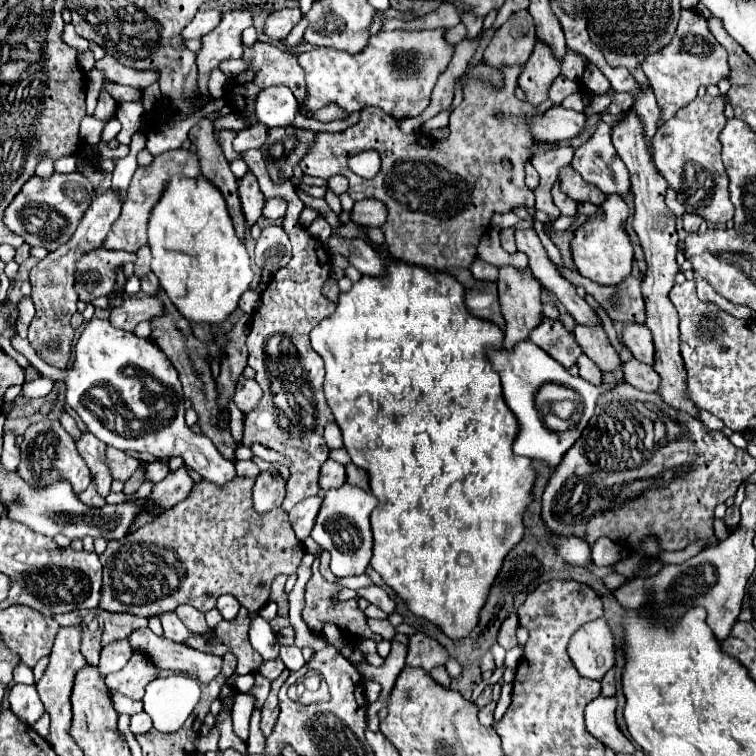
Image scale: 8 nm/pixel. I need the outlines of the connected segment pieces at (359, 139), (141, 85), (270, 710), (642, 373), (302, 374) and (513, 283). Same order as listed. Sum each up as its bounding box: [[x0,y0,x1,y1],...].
[[300,65,540,269],[96,55,158,89],[260,669,290,737],[622,359,658,391],[240,149,336,511],[498,265,542,347]]

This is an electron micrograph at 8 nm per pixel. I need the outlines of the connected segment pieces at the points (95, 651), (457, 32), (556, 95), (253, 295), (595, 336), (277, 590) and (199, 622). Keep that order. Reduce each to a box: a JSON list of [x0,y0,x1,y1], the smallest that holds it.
[[80,625,102,665],[445,23,467,45],[550,75,580,105],[240,291,260,315],[574,325,622,373],[270,575,288,617],[176,605,210,633]]

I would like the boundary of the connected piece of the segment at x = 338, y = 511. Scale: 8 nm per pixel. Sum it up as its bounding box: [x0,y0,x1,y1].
[312,483,378,577]

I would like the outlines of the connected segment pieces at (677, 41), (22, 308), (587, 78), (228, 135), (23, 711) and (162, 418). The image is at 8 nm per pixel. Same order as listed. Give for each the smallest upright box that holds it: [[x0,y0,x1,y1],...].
[[642,9,728,127],[16,297,34,337],[582,65,610,95],[218,129,238,161],[8,685,46,725],[60,319,236,485]]

